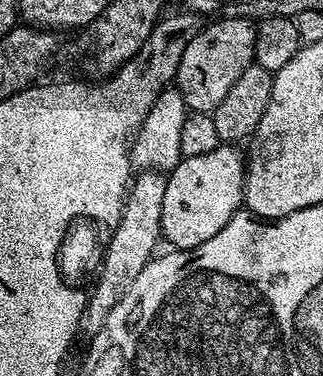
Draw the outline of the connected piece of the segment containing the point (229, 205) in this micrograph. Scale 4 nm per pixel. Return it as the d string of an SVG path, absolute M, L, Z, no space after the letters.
M222 143L210 153L198 157L183 157L180 162L168 172L165 181L162 216L160 227L162 238L176 250L197 248L210 237L215 237L219 230L227 225L233 215L242 208L245 196L245 165L246 154L234 144Z

